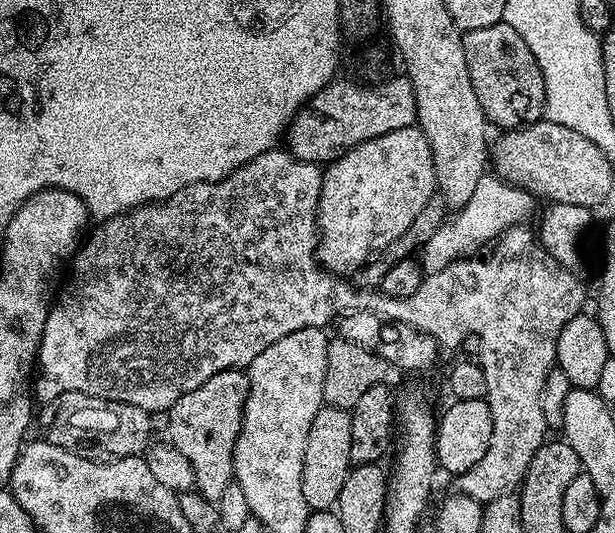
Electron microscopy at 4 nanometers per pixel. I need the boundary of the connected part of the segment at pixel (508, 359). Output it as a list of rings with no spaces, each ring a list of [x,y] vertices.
[[[277,147],[268,149],[262,155],[255,157],[253,161],[246,162],[245,165],[240,165],[233,173],[223,177],[221,181],[197,180],[193,185],[188,185],[174,195],[170,195],[165,201],[138,205],[135,209],[129,209],[127,213],[119,213],[116,217],[101,220],[97,224],[100,226],[93,233],[91,230],[87,234],[86,240],[77,249],[76,256],[70,262],[72,274],[69,275],[65,285],[63,282],[54,304],[49,308],[46,327],[40,336],[38,372],[34,377],[35,400],[47,403],[66,391],[78,391],[86,395],[101,397],[107,401],[130,403],[134,407],[142,407],[156,415],[159,414],[159,409],[161,411],[171,409],[175,401],[182,399],[182,395],[186,395],[186,391],[194,391],[194,387],[202,387],[202,383],[206,383],[206,379],[218,375],[218,371],[244,369],[258,355],[262,355],[262,351],[266,351],[266,347],[270,347],[270,343],[278,343],[278,339],[282,339],[294,331],[302,331],[306,327],[324,329],[331,326],[337,316],[346,312],[347,309],[365,309],[378,314],[382,319],[399,321],[401,325],[409,325],[430,335],[437,345],[445,350],[455,350],[459,347],[466,330],[478,335],[481,340],[478,363],[486,375],[486,391],[488,392],[486,400],[490,407],[490,419],[494,423],[494,431],[490,431],[490,447],[486,447],[486,455],[482,455],[482,459],[478,459],[478,463],[474,463],[474,467],[470,467],[470,471],[459,474],[455,478],[455,488],[481,503],[511,494],[523,481],[526,471],[530,467],[530,459],[534,459],[534,451],[538,451],[538,447],[543,445],[546,440],[548,424],[542,415],[543,387],[546,385],[548,373],[554,369],[556,364],[556,343],[562,327],[570,319],[581,316],[583,309],[580,308],[584,305],[584,285],[579,281],[581,278],[577,274],[571,273],[566,267],[559,265],[541,247],[537,234],[533,230],[531,233],[530,230],[524,229],[528,227],[519,224],[511,225],[505,233],[501,233],[483,255],[477,256],[475,259],[454,261],[447,269],[425,276],[418,291],[414,291],[414,295],[409,297],[388,297],[385,293],[373,291],[368,287],[357,287],[351,280],[324,268],[316,259],[316,244],[320,242],[320,227],[316,223],[316,216],[323,186],[324,175],[317,162],[303,161],[293,157],[283,148]]]

